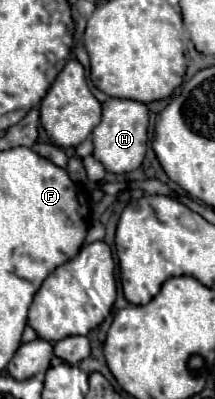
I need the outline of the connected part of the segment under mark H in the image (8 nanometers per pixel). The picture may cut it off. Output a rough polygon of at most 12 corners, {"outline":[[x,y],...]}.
{"outline":[[109,98],[93,130],[93,156],[107,172],[141,166],[149,110]]}

